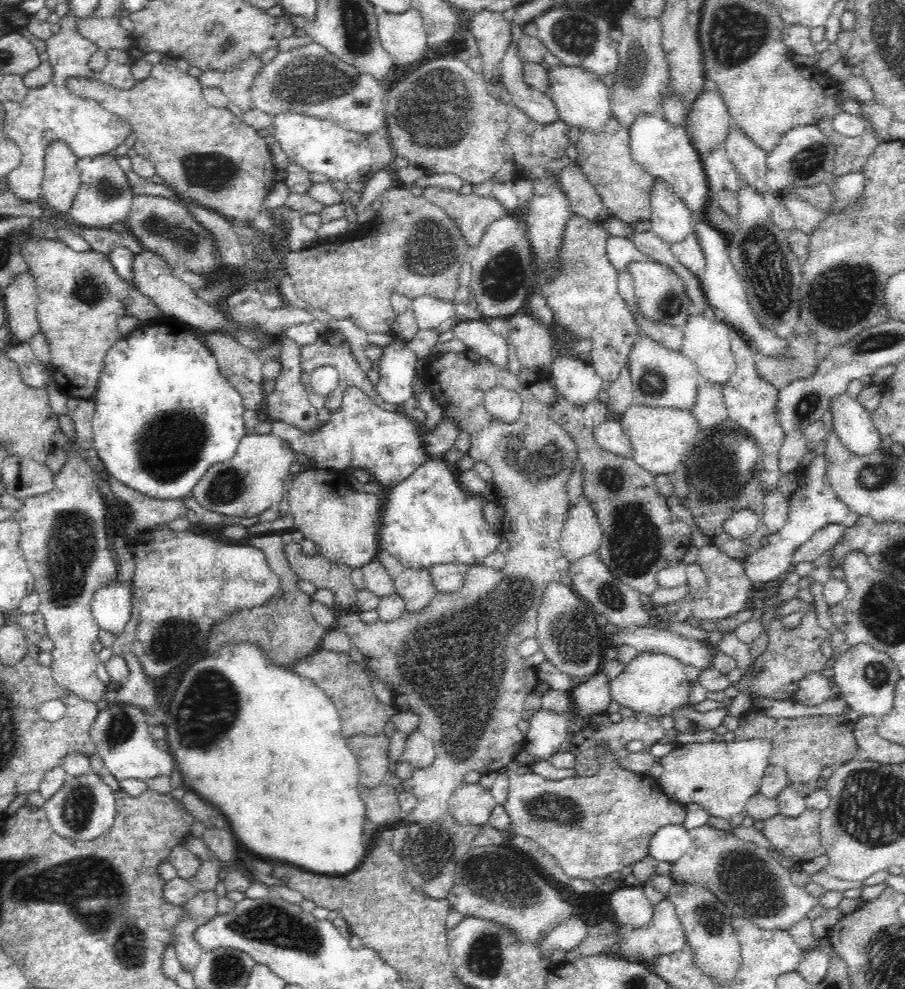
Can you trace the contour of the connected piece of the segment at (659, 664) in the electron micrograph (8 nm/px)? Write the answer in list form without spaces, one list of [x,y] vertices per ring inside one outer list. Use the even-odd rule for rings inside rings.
[[[640,652],[630,660],[630,664],[610,682],[612,702],[618,702],[622,708],[630,708],[636,714],[648,714],[654,718],[672,716],[674,712],[688,706],[690,698],[690,680],[686,676],[686,664],[678,662],[672,656],[656,652]]]

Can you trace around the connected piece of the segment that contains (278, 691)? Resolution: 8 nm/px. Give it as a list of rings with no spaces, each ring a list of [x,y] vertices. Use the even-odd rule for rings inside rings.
[[[254,642],[226,644],[214,656],[206,654],[204,658],[200,658],[200,662],[196,662],[194,666],[190,666],[184,672],[184,676],[178,684],[178,690],[168,706],[168,722],[164,728],[168,728],[166,744],[172,750],[172,756],[178,764],[184,786],[190,786],[190,790],[194,790],[196,796],[214,804],[226,816],[226,820],[232,824],[234,836],[238,834],[240,842],[244,846],[248,846],[250,850],[254,850],[254,854],[258,854],[258,858],[264,858],[264,860],[276,862],[276,864],[292,864],[304,872],[310,870],[316,874],[330,874],[330,876],[334,876],[334,874],[348,876],[348,872],[356,870],[364,862],[364,856],[368,852],[368,842],[364,842],[366,810],[364,810],[364,802],[360,800],[358,758],[348,748],[346,736],[342,734],[342,720],[340,720],[338,706],[310,678],[304,678],[282,664],[274,664],[274,660],[268,658],[268,654],[262,650],[262,646],[258,646]]]

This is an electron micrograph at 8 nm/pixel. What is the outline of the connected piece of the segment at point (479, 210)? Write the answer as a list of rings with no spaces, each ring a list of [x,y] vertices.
[[[424,188],[424,196],[446,210],[448,216],[452,216],[462,230],[466,242],[476,248],[488,230],[488,226],[494,220],[500,220],[504,216],[504,208],[498,200],[472,194],[460,194],[454,190],[442,190],[442,188]]]

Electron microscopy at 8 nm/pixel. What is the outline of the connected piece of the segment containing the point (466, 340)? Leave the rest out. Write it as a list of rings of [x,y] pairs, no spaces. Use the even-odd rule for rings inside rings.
[[[486,320],[458,322],[454,328],[456,338],[478,358],[490,360],[494,366],[508,368],[508,340],[496,336]]]

